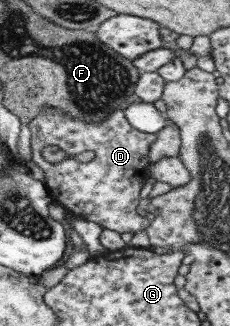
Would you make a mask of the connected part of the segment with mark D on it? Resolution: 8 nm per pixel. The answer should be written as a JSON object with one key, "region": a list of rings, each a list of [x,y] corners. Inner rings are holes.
{"region":[[[44,107],[26,125],[30,129],[31,161],[42,170],[42,181],[51,202],[61,206],[69,215],[95,222],[119,235],[122,232],[134,234],[147,228],[149,221],[140,209],[148,185],[147,167],[150,164],[147,154],[155,134],[132,128],[121,109],[113,110],[97,123],[88,123]],[[46,146],[57,146],[68,157],[58,163],[48,163],[40,155]],[[86,151],[94,152],[90,161],[84,163],[72,159],[75,154]]]}

